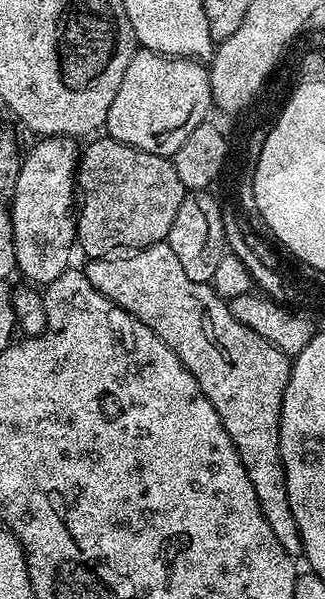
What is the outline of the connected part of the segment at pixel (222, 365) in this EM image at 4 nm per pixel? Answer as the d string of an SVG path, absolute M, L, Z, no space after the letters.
M168 243L148 245L146 249L135 249L124 255L94 257L84 262L85 278L107 299L111 299L123 311L127 311L139 323L151 327L171 351L191 371L195 383L211 399L211 407L219 415L223 427L227 427L227 435L231 435L231 443L235 443L235 451L239 451L239 459L247 471L247 479L251 479L251 487L255 487L255 499L259 499L259 507L263 511L263 519L271 526L275 539L279 539L283 551L297 559L302 556L301 536L295 523L295 515L291 515L291 499L287 499L287 479L283 471L283 463L279 455L279 427L281 426L281 408L283 407L283 391L287 391L291 359L279 347L267 343L263 335L257 335L235 315L231 315L229 302L213 290L212 284L195 283L195 279L183 272L175 251L171 251Z

